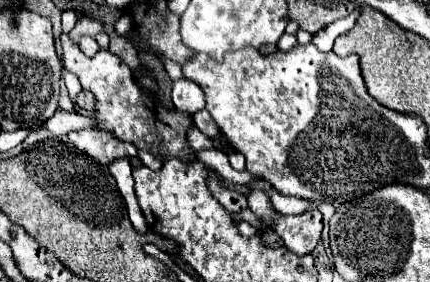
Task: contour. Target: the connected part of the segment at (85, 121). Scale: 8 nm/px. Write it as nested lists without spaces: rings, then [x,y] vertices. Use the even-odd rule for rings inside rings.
[[[57,109],[55,115],[47,119],[47,123],[43,123],[42,127],[49,135],[55,135],[55,137],[61,137],[73,129],[99,129],[93,117],[81,115],[77,111],[65,111],[65,109]]]

